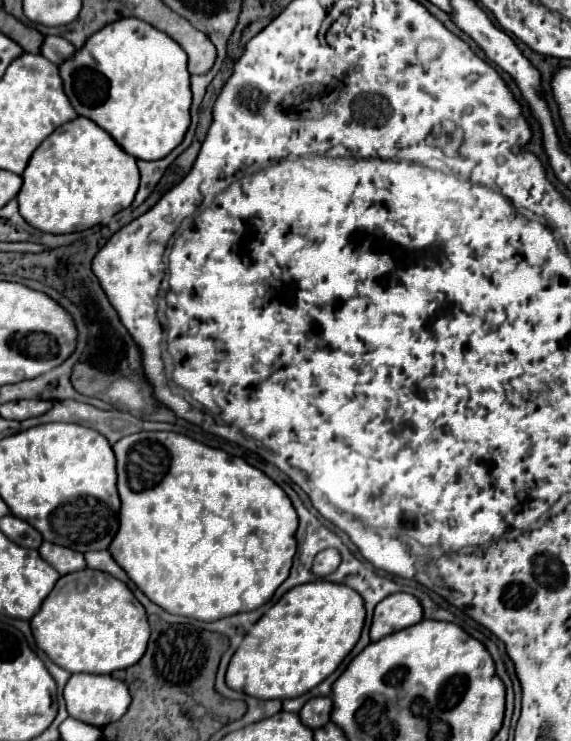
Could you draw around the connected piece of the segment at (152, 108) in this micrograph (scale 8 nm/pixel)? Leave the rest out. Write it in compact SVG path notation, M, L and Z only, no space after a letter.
M125 18L107 24L101 32L95 32L85 48L75 50L75 54L59 64L59 76L63 80L65 94L77 114L93 120L99 128L105 128L113 140L125 152L139 160L161 160L173 148L177 148L189 128L191 116L191 88L187 72L187 54L177 46L177 42L165 36L161 30L145 24L137 18Z

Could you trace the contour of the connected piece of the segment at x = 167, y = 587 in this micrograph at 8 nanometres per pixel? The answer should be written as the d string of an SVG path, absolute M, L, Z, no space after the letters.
M177 432L129 434L113 444L113 452L117 456L117 492L121 498L121 512L119 512L119 530L117 530L117 536L113 538L113 544L109 546L109 552L113 556L113 560L127 572L127 576L137 584L137 588L151 602L155 602L169 614L213 622L213 620L219 620L219 618L225 618L225 616L237 614L237 612L255 610L271 600L273 592L289 576L291 562L293 562L293 556L297 550L295 532L297 532L297 524L299 524L299 518L297 518L297 512L295 512L291 500L271 478L267 478L261 470L249 466L243 458L225 456L223 450L205 446L205 444L201 444L189 436L177 434Z

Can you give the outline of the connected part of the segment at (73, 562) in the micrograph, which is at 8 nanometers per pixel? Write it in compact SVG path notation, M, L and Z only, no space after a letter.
M43 542L39 548L39 554L59 572L59 574L69 574L69 572L77 572L85 568L85 558L81 552L73 552L71 548L65 546L57 546L57 544L49 544Z

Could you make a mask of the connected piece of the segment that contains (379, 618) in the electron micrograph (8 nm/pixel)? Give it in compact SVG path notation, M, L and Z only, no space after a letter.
M393 594L377 604L371 624L371 640L381 640L397 630L409 628L423 620L423 608L411 594Z

